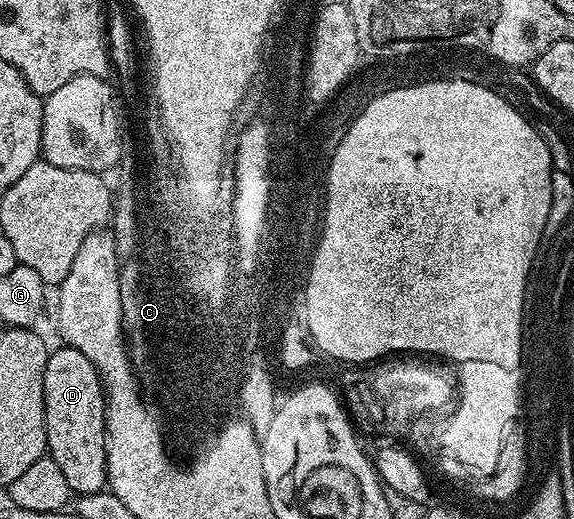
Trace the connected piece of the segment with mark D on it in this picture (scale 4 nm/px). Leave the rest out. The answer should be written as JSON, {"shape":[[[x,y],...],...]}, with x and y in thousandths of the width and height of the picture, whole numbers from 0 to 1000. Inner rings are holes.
{"shape":[[[118,669],[94,671],[75,715],[75,776],[78,778],[78,829],[82,830],[82,873],[103,892],[111,921],[127,954],[174,950],[185,940],[186,861],[183,859],[183,746],[166,715],[166,699],[145,684],[145,676]]]}

